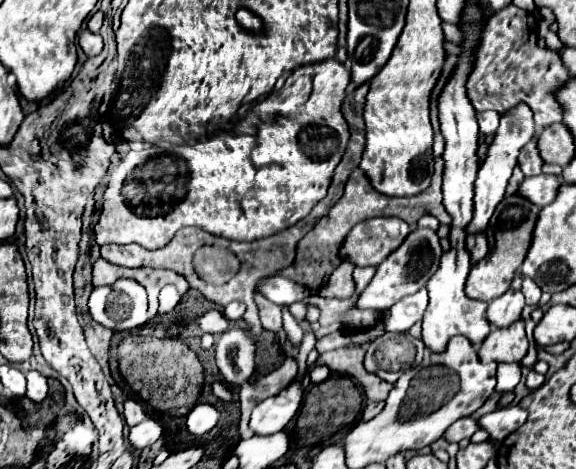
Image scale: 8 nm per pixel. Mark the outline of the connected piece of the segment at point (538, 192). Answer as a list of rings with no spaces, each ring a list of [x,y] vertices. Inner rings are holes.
[[[536,175],[536,177],[526,177],[524,183],[520,185],[518,193],[522,197],[528,197],[528,201],[540,205],[540,207],[546,207],[550,205],[554,199],[556,199],[556,193],[558,193],[558,187],[560,187],[560,177],[558,175]]]

